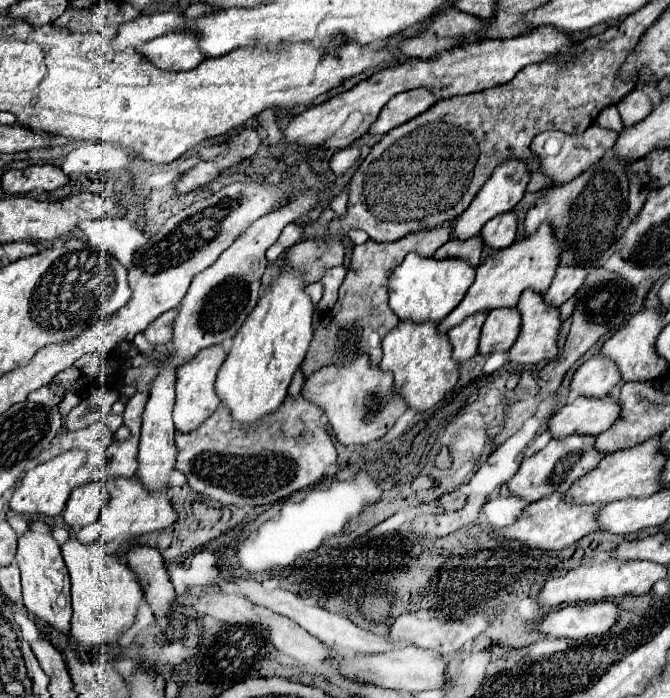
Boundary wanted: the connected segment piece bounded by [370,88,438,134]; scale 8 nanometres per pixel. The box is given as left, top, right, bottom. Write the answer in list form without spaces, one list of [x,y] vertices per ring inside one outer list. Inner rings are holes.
[[[416,88],[402,94],[396,94],[386,108],[382,108],[376,124],[372,124],[370,134],[388,134],[392,128],[402,126],[410,122],[412,118],[426,112],[430,106],[434,106],[438,98],[428,88]]]

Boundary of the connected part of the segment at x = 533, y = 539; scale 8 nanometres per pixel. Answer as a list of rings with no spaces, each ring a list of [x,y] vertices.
[[[556,494],[556,496],[548,496],[544,500],[538,500],[530,506],[526,506],[514,524],[494,530],[492,538],[518,540],[520,544],[524,544],[528,548],[564,550],[570,544],[578,542],[588,532],[596,530],[596,512],[598,512],[596,506],[574,506],[568,500],[564,500],[564,494]]]

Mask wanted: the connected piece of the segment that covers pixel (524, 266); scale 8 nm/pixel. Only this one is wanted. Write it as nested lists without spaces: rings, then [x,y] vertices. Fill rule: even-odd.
[[[538,228],[538,232],[530,238],[522,238],[520,242],[498,250],[494,256],[490,256],[484,264],[476,268],[476,280],[466,292],[464,300],[438,324],[440,332],[452,330],[456,324],[462,324],[468,316],[484,310],[494,310],[494,308],[516,308],[518,298],[524,290],[534,290],[536,294],[542,294],[548,290],[552,276],[558,268],[556,264],[556,238],[552,236],[552,228]]]

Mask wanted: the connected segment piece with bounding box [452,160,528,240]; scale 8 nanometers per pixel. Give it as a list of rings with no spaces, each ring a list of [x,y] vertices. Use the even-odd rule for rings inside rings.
[[[508,160],[508,164],[502,164],[500,168],[496,168],[496,172],[490,176],[490,180],[484,184],[484,188],[476,194],[476,198],[464,210],[464,214],[458,216],[452,222],[452,238],[456,238],[456,240],[468,240],[472,236],[478,236],[480,230],[482,230],[482,226],[488,220],[492,220],[498,214],[510,212],[520,202],[520,198],[524,196],[526,184],[528,184],[528,168],[526,168],[524,162],[520,162],[520,160]]]

